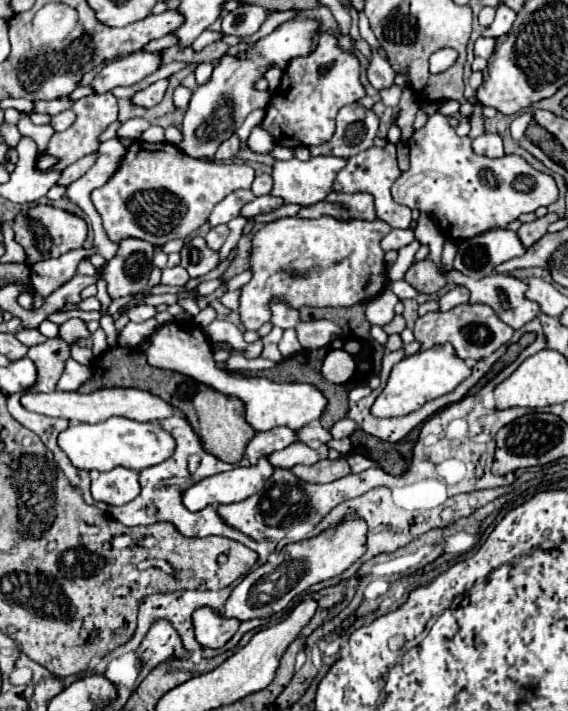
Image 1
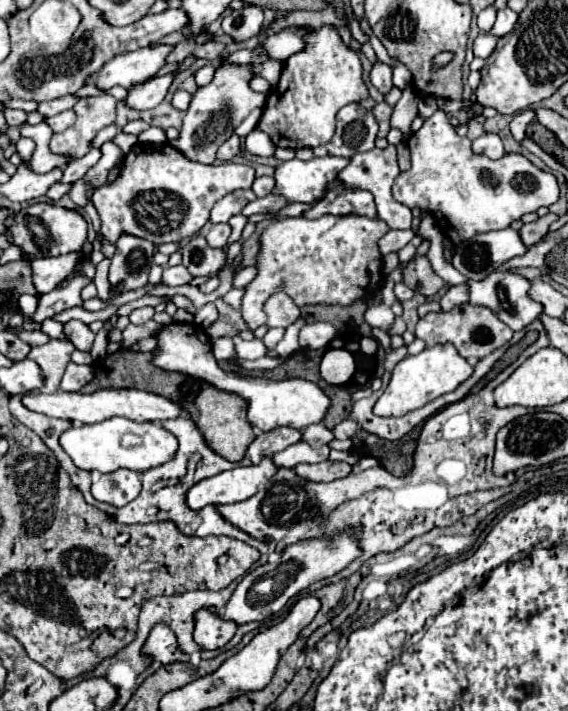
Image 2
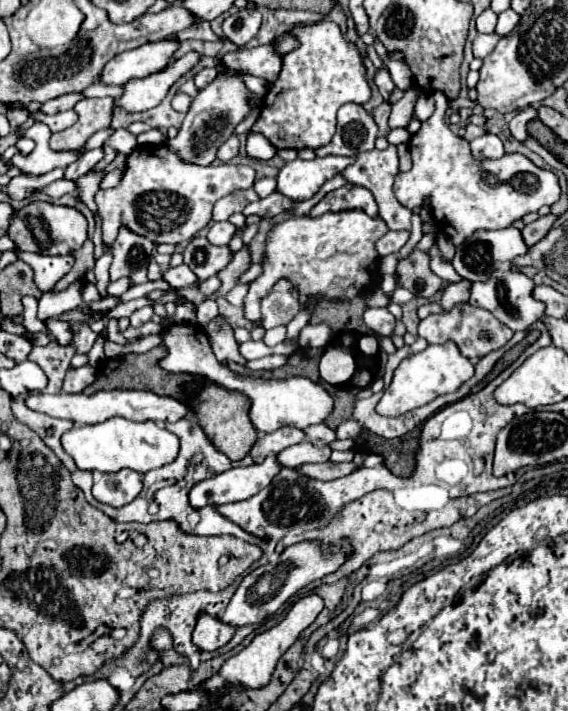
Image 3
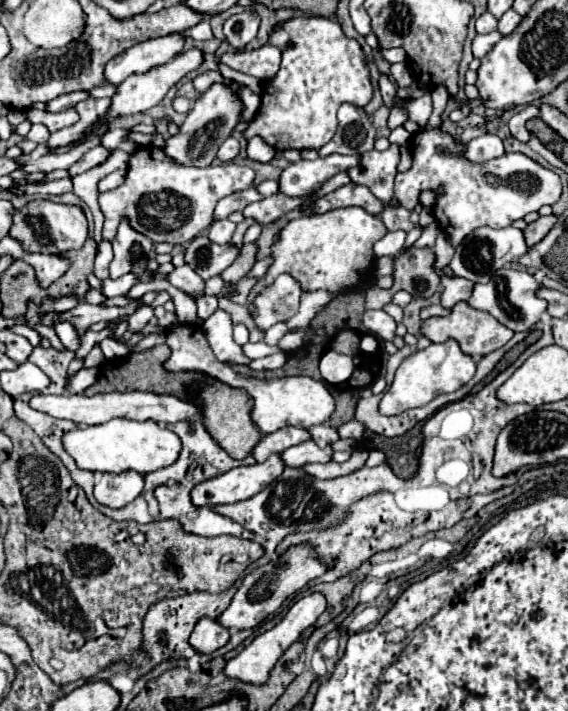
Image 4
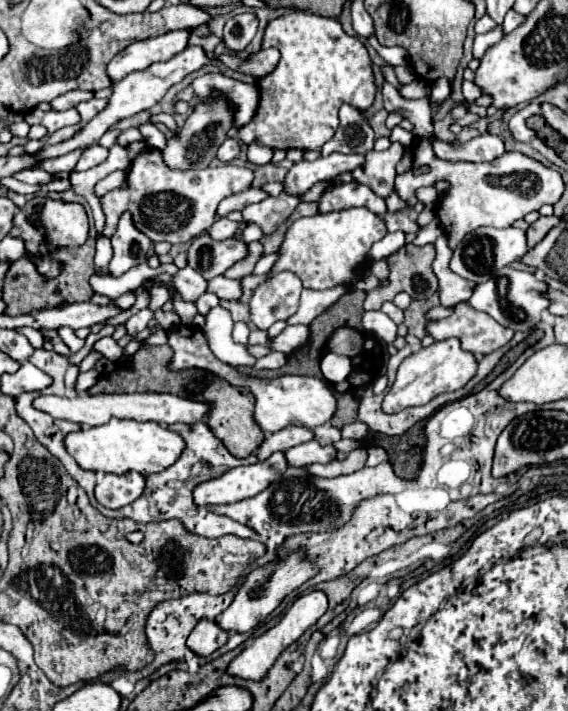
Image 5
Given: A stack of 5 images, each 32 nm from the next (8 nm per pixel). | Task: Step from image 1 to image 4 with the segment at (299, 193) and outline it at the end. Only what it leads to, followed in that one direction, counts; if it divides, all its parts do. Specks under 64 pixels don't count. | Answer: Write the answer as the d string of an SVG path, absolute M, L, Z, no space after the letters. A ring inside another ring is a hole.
M330 154L326 158L316 158L312 162L298 160L282 172L280 192L284 192L286 196L308 196L338 172L354 168L358 160L360 156L342 156L342 154Z

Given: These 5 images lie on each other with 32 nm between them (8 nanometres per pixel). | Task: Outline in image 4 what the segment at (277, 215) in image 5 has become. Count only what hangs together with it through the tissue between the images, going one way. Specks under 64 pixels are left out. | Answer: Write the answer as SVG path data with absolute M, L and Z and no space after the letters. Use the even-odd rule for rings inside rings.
M274 194L274 196L268 196L260 202L254 202L254 204L248 204L244 208L244 218L252 218L256 220L258 224L262 226L270 226L274 224L278 218L282 218L284 214L292 212L294 208L298 208L302 204L300 198L290 198L290 196L282 196L280 194Z

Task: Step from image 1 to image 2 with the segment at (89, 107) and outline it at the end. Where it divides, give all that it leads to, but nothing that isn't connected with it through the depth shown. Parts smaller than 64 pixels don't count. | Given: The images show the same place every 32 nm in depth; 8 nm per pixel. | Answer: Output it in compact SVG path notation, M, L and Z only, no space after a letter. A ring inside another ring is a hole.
M112 96L82 98L76 102L74 112L78 114L78 122L60 134L54 134L50 140L50 150L56 154L80 158L90 150L88 142L96 136L96 132L114 122L116 98Z

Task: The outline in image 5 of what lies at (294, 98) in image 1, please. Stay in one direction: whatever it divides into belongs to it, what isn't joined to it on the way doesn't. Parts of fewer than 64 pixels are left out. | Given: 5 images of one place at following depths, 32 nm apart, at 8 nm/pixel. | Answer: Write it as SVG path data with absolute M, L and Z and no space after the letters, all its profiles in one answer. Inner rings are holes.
M292 10L290 14L282 14L268 22L262 38L262 50L270 46L280 50L280 60L272 72L256 78L260 90L258 110L248 124L238 128L238 138L244 144L256 142L272 150L276 148L320 150L334 136L338 128L338 110L342 104L350 104L360 112L366 112L374 104L374 96L378 88L372 72L370 54L366 46L358 40L358 36L348 36L342 30L342 24L338 20L326 16L314 16L312 12Z

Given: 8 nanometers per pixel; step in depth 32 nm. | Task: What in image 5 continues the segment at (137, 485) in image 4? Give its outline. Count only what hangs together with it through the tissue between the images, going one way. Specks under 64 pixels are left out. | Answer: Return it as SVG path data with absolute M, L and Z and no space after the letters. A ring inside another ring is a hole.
M138 472L126 474L104 474L104 478L96 484L96 500L106 508L122 508L138 500L144 492L146 478Z

